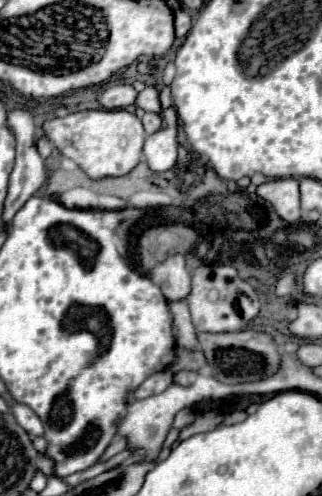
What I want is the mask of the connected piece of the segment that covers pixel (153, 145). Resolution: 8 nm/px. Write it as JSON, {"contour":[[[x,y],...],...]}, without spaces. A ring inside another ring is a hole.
{"contour":[[[172,110],[162,112],[166,114],[166,128],[150,134],[144,142],[144,156],[154,172],[164,172],[174,168],[178,156],[178,124]]]}

